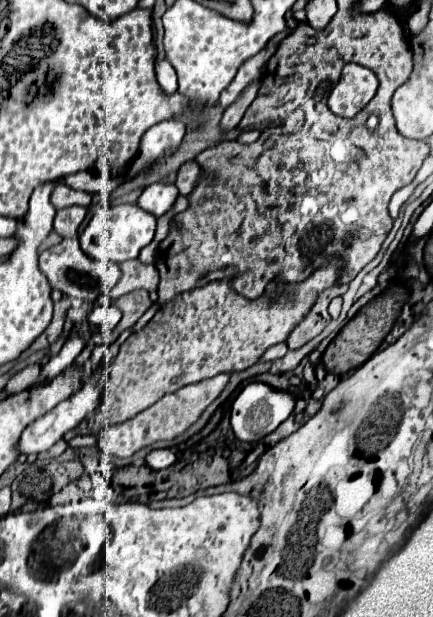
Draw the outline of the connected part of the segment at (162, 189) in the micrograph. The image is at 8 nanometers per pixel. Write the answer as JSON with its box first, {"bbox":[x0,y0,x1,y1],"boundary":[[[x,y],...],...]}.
{"bbox":[138,182,178,216],"boundary":[[[154,182],[144,188],[144,192],[138,198],[138,206],[144,208],[146,212],[152,212],[154,216],[162,216],[172,208],[176,202],[178,188],[174,184],[164,184],[164,182]]]}

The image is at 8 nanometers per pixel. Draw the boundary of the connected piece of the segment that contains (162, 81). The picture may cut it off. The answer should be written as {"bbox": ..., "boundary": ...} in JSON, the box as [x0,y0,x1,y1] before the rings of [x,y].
{"bbox":[156,60,178,94],"boundary":[[[162,60],[156,64],[156,76],[158,76],[158,84],[164,88],[164,92],[174,94],[178,88],[178,80],[176,80],[176,72],[170,68],[168,60]]]}

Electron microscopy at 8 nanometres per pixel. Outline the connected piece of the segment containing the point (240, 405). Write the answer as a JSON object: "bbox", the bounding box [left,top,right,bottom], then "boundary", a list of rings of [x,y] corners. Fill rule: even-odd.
{"bbox":[230,382,294,442],"boundary":[[[250,382],[244,386],[244,390],[238,394],[238,398],[232,404],[230,412],[230,424],[238,440],[244,442],[258,442],[266,434],[274,432],[294,410],[294,396],[286,390],[276,390],[264,382]]]}

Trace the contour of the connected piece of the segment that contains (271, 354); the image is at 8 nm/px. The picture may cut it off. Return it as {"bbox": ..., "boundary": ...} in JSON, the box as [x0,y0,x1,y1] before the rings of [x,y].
{"bbox":[260,342,288,360],"boundary":[[[280,342],[280,344],[272,346],[272,348],[268,348],[260,360],[278,360],[278,358],[282,358],[286,352],[288,352],[286,342]]]}

